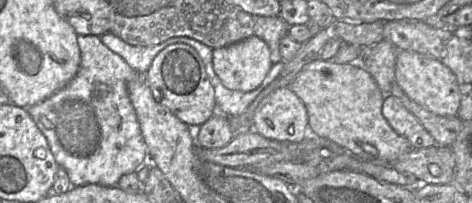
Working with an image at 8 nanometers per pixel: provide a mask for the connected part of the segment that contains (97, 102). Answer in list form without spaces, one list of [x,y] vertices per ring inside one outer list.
[[[280,16],[254,17],[254,35],[268,45],[273,65],[262,84],[250,92],[226,88],[214,71],[213,49],[188,37],[173,37],[158,45],[143,47],[130,45],[111,32],[101,36],[78,35],[81,62],[76,75],[53,95],[26,109],[46,137],[58,167],[67,172],[72,186],[117,186],[123,175],[134,173],[146,164],[152,164],[127,91],[127,82],[134,74],[145,75],[157,54],[169,45],[189,45],[205,65],[214,88],[217,113],[226,117],[240,116],[281,73],[285,62],[282,61],[279,45],[281,39],[287,35],[288,28]]]

